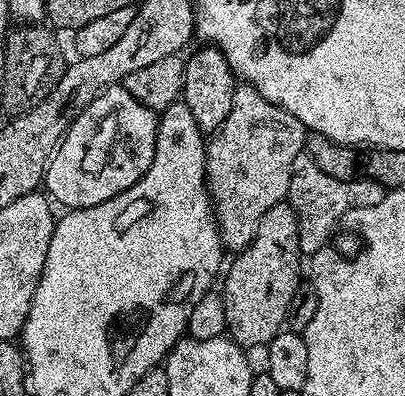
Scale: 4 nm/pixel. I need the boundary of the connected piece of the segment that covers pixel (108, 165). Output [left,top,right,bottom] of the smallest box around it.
[42,84,157,210]

